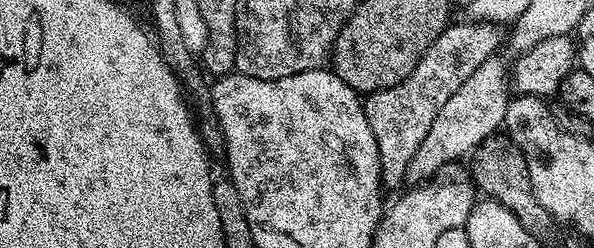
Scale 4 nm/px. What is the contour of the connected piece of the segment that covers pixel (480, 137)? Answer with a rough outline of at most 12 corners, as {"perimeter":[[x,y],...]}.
{"perimeter":[[498,54],[444,102],[408,173],[429,182],[505,125]]}

